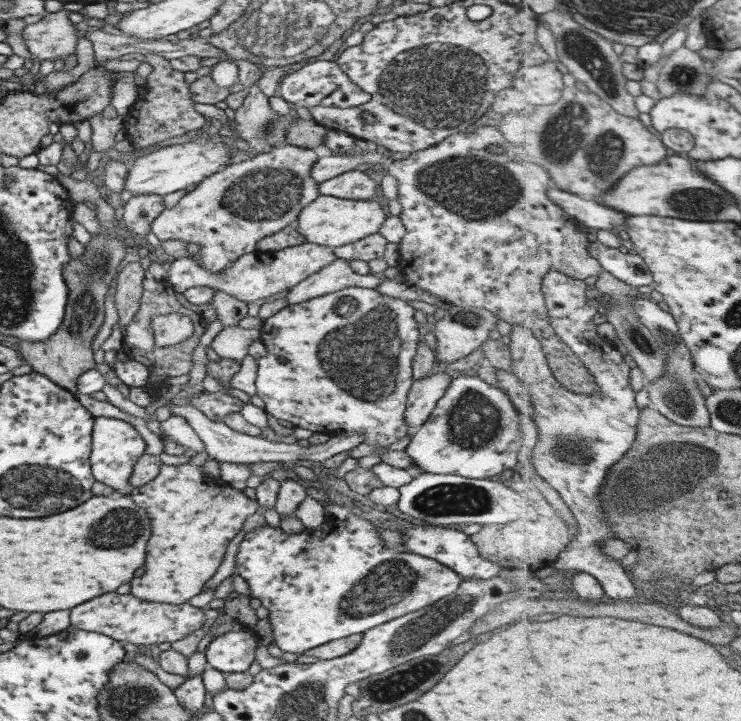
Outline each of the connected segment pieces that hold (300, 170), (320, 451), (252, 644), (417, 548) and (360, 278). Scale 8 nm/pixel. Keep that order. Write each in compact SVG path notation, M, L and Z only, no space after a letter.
M284 143L253 158L232 162L218 174L212 174L210 178L202 180L202 183L186 193L173 208L164 209L152 223L152 234L160 241L180 240L186 244L199 244L201 248L193 259L210 272L222 272L236 259L256 252L258 242L262 241L262 238L268 238L288 225L296 223L302 210L318 198L319 185L310 178L310 171L318 159L312 148Z
M186 402L185 405L176 405L171 403L170 412L172 415L183 416L194 429L194 432L200 437L205 444L205 453L208 458L212 458L217 462L227 462L232 464L254 464L255 462L282 462L288 464L299 464L303 462L320 463L336 456L342 452L350 451L363 442L363 434L340 432L330 436L329 440L318 444L305 446L304 443L284 443L282 441L273 442L258 436L244 434L230 428L224 422L212 421L206 417L199 409Z
M228 631L214 637L207 646L207 665L222 673L246 672L255 661L257 645L253 632Z
M434 524L412 525L404 531L405 543L400 550L438 561L440 564L451 568L462 579L464 578L488 578L496 577L501 569L496 564L482 557L476 545L471 541L464 531L459 531L452 526L436 526Z
M336 258L328 266L293 286L285 299L289 305L294 305L348 287L376 289L384 281L373 274L356 274L349 262L350 260Z

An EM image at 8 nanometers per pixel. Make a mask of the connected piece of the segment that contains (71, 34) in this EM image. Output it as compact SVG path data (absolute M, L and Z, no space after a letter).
M61 9L45 14L32 25L26 25L23 38L28 50L36 58L55 62L57 58L66 60L70 54L76 52L80 32L74 28L68 15L67 10Z

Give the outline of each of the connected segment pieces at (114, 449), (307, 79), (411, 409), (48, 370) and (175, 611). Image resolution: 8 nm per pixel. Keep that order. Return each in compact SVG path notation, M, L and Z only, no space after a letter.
M105 416L95 417L92 431L92 452L90 456L91 471L98 482L113 488L114 495L129 496L132 486L129 478L133 475L134 465L145 454L146 443L133 424L126 420L106 418Z
M320 60L304 65L299 70L283 77L278 83L277 95L295 106L312 109L314 106L352 109L368 102L372 96L350 80L338 66L337 61Z
M439 372L430 377L415 380L407 394L405 424L412 429L420 427L434 410L438 399L450 386L450 381L458 376Z
M99 199L94 204L96 205L96 219L101 218L101 228L108 230L110 234L108 236L99 234L93 237L80 258L72 258L65 264L61 274L65 278L69 297L62 325L45 341L21 340L18 350L19 355L34 371L46 375L46 378L76 395L78 395L78 377L87 370L94 369L96 364L91 342L105 320L104 300L110 282L114 280L114 276L117 276L120 262L126 256L126 246L114 231L114 208L103 199Z
M116 591L104 596L98 596L90 602L84 602L80 606L70 609L70 624L80 630L91 633L105 634L114 637L114 640L132 642L132 644L162 644L162 642L174 642L198 630L205 621L204 608L198 608L184 604L168 604L150 602L139 599L133 594L118 594Z

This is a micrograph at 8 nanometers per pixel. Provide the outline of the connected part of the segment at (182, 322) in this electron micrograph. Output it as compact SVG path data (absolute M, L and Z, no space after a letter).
M174 313L152 318L155 334L155 344L159 348L166 348L178 344L193 334L191 319L185 313Z

